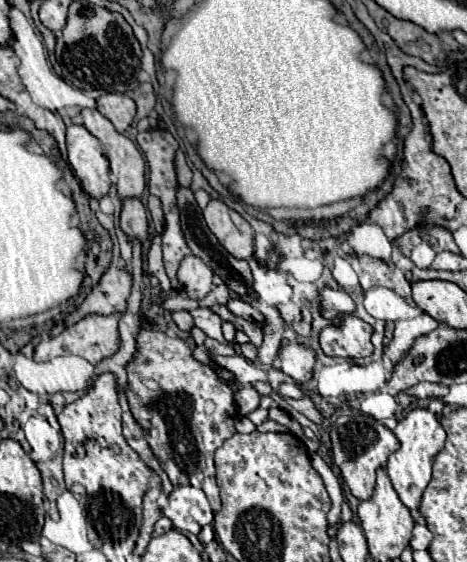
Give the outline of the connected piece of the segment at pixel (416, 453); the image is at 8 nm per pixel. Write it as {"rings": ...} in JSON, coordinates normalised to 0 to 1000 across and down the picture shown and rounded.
{"rings":[[[887,726],[882,733],[874,733],[874,740],[865,747],[852,751],[852,758],[844,762],[848,779],[857,783],[857,801],[844,804],[827,826],[827,840],[839,854],[839,865],[848,872],[848,879],[857,883],[857,890],[865,893],[865,900],[878,907],[882,922],[895,932],[908,932],[908,918],[899,911],[899,893],[904,893],[904,875],[921,858],[921,843],[925,843],[925,815],[946,801],[946,790],[955,783],[955,769],[942,758],[938,744],[912,730],[912,726]]]}

